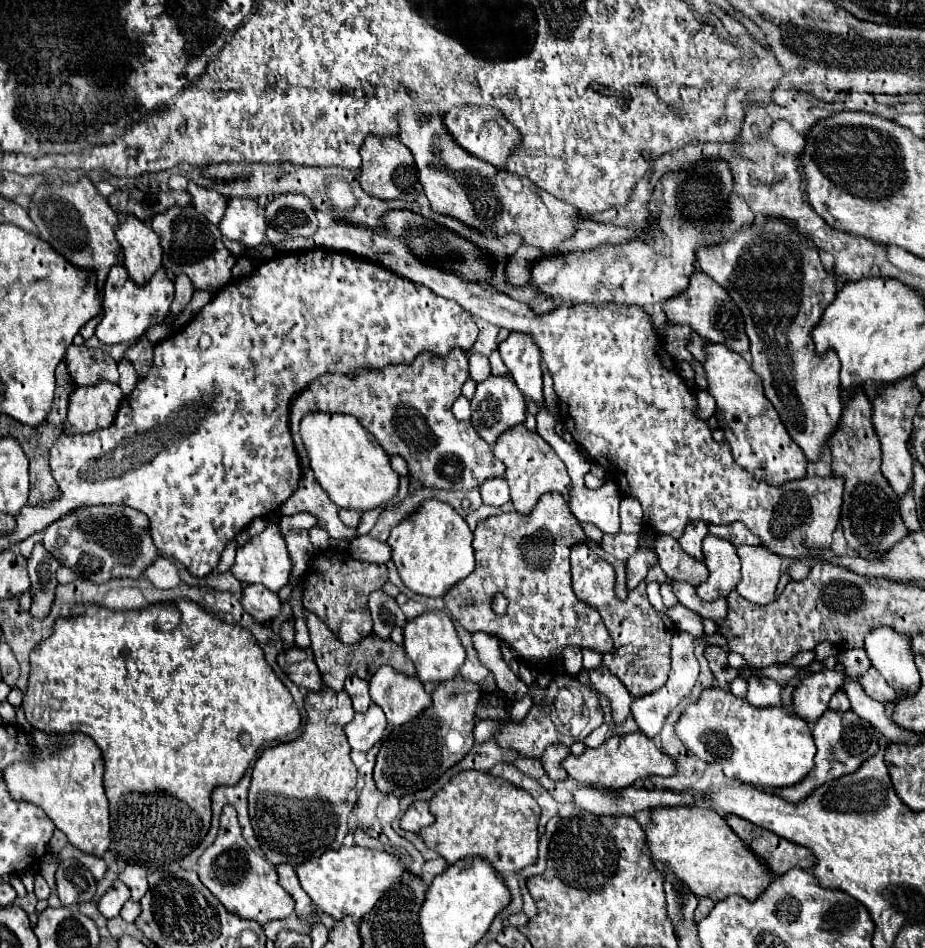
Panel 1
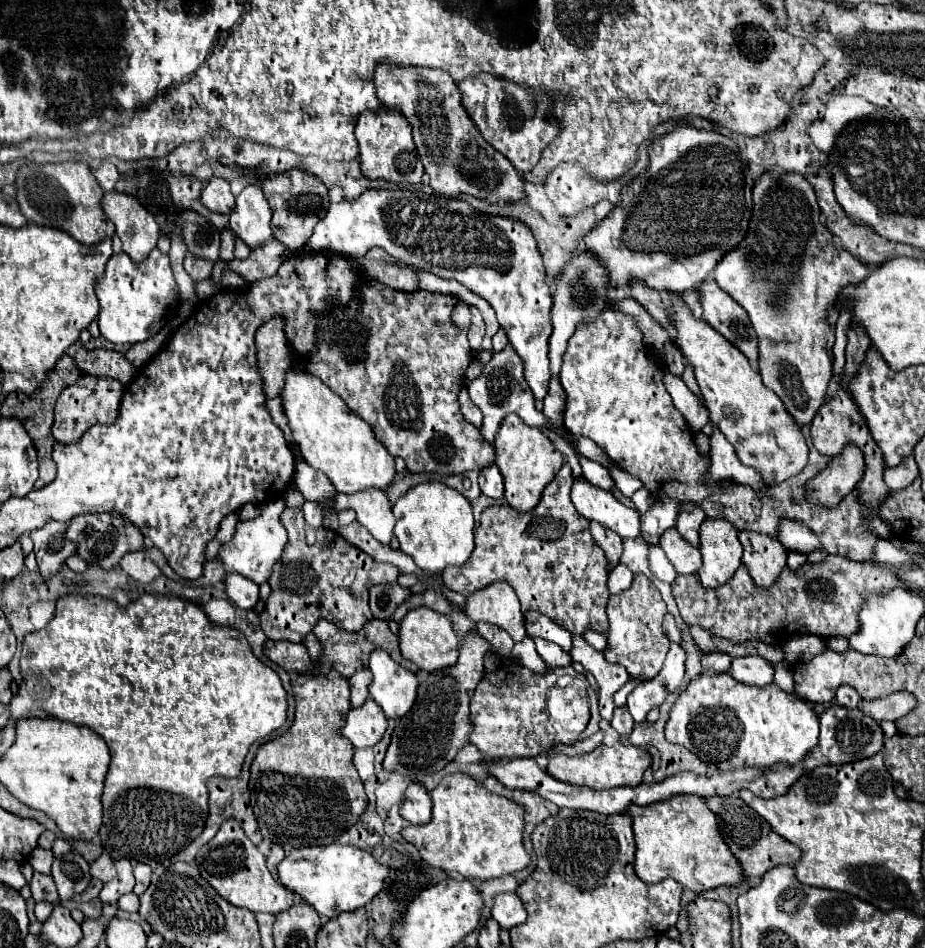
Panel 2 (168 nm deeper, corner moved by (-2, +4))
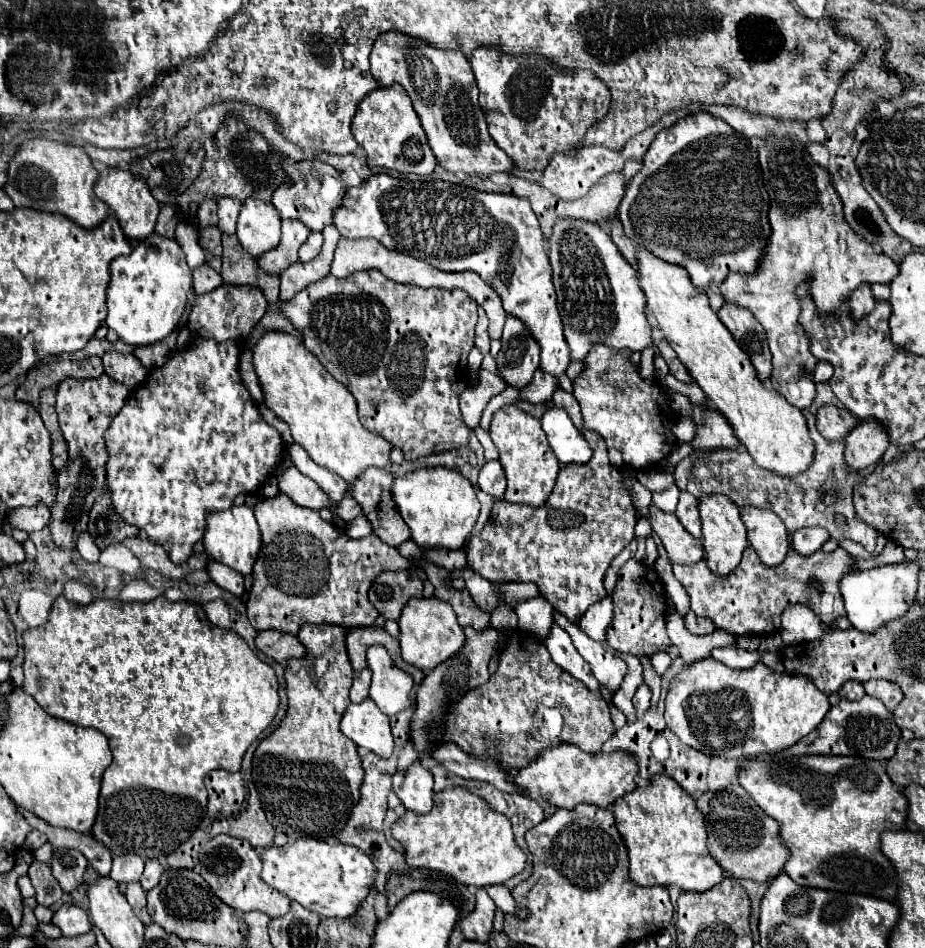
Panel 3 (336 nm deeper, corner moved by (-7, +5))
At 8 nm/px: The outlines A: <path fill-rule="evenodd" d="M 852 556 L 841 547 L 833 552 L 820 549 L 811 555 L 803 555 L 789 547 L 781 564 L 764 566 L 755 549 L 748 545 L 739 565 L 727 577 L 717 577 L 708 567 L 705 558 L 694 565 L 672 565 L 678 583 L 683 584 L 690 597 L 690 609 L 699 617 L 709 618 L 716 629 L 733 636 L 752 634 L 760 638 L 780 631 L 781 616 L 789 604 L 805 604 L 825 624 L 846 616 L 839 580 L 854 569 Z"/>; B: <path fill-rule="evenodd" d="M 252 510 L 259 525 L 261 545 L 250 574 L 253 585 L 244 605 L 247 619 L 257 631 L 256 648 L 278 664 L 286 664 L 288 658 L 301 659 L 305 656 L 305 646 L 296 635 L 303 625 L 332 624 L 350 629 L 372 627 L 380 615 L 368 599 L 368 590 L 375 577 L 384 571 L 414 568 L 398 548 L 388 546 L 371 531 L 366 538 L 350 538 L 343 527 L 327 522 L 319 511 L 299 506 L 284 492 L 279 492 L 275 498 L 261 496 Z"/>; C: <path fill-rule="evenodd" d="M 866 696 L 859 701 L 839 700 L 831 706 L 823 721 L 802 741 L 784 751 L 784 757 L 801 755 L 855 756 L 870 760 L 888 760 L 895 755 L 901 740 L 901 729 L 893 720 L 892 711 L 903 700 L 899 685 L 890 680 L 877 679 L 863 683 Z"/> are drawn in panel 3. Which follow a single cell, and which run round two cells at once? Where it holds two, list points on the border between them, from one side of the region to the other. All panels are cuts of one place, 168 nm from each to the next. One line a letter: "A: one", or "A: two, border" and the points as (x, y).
A: one
B: two, border (257, 631), (261, 629), (274, 629), (295, 635)
C: two, border (866, 695), (878, 698), (891, 711)

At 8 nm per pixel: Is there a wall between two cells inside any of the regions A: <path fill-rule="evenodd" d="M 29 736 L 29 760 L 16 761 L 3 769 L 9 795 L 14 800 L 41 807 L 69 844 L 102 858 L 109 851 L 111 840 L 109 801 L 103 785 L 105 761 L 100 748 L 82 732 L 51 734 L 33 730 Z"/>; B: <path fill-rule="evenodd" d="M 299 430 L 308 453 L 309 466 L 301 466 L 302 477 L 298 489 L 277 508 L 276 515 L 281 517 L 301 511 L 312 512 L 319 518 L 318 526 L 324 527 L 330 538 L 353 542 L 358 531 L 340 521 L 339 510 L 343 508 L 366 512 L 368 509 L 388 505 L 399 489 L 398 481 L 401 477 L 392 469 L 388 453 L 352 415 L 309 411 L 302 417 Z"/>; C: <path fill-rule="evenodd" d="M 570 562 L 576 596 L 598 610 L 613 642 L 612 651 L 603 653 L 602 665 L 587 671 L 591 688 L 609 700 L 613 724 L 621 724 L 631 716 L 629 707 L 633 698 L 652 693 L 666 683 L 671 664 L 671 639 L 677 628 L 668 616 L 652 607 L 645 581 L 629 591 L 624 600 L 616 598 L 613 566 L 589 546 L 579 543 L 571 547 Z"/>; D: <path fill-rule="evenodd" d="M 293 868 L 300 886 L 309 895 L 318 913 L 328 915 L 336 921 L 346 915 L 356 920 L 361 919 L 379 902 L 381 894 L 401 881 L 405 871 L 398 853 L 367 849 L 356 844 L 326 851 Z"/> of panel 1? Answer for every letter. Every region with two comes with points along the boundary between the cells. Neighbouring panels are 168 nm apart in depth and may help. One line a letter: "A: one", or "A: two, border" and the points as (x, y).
A: one
B: two, border (309, 465), (315, 480), (339, 509)
C: two, border (602, 665), (623, 684), (632, 698)
D: one

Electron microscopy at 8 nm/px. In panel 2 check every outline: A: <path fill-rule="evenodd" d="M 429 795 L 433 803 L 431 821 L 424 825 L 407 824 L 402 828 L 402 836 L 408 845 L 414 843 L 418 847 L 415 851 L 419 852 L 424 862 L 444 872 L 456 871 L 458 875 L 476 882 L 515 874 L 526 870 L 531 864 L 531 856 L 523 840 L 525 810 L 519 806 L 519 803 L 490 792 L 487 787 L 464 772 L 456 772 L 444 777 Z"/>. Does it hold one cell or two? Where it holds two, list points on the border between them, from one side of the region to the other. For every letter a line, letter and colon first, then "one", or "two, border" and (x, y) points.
A: one

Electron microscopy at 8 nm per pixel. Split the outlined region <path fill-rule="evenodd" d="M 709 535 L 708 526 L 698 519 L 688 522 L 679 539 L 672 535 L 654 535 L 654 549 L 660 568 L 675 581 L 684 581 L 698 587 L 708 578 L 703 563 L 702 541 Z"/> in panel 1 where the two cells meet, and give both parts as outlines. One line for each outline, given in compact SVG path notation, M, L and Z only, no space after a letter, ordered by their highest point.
M698 519L688 522L678 542L682 550L695 559L703 560L702 541L709 535L708 526Z
M667 534L654 535L654 549L658 554L660 568L675 581L684 581L698 587L708 578L708 568L703 560L695 559L685 553L678 539Z

